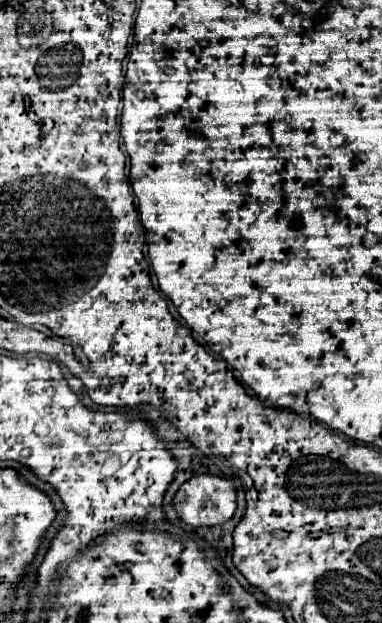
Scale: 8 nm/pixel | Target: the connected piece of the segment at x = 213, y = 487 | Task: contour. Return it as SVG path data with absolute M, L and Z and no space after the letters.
M211 474L193 476L185 484L181 484L177 494L173 496L173 508L179 514L179 518L185 524L193 526L193 528L223 524L233 516L233 512L237 508L237 504L235 504L235 486L229 480L219 478L219 476L211 476Z

